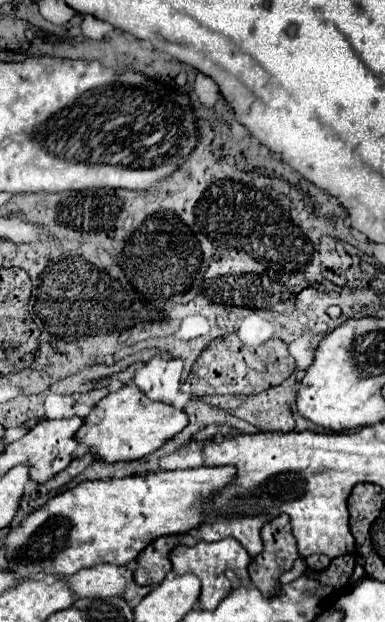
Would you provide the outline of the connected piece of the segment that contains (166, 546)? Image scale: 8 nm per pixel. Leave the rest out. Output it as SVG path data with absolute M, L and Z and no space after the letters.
M173 534L173 536L161 536L155 542L151 542L137 558L139 568L135 570L135 582L141 586L159 584L171 570L171 560L169 560L171 548L179 544L195 544L195 540L189 538L191 538L189 534Z

